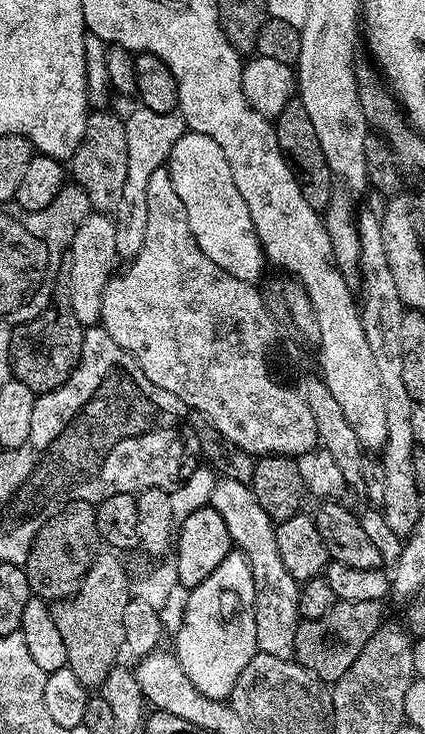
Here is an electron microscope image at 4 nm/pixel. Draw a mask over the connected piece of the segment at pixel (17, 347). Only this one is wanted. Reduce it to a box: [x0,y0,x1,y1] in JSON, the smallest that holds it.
[10,305,85,395]

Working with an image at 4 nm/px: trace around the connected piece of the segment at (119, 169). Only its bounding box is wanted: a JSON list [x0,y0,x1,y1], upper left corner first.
[70,111,126,214]

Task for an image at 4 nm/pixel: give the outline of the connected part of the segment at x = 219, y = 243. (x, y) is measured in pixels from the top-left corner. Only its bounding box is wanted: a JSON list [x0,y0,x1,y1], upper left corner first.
[166,131,266,284]

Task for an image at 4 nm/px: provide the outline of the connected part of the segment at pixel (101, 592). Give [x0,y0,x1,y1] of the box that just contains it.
[51,550,128,690]

